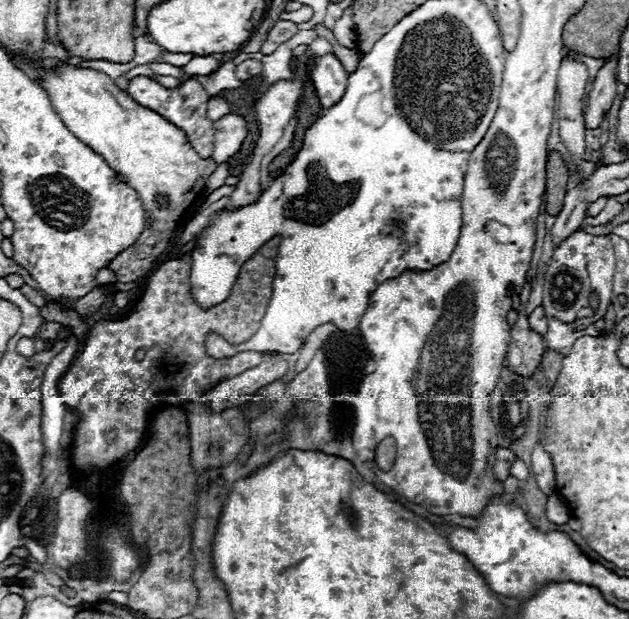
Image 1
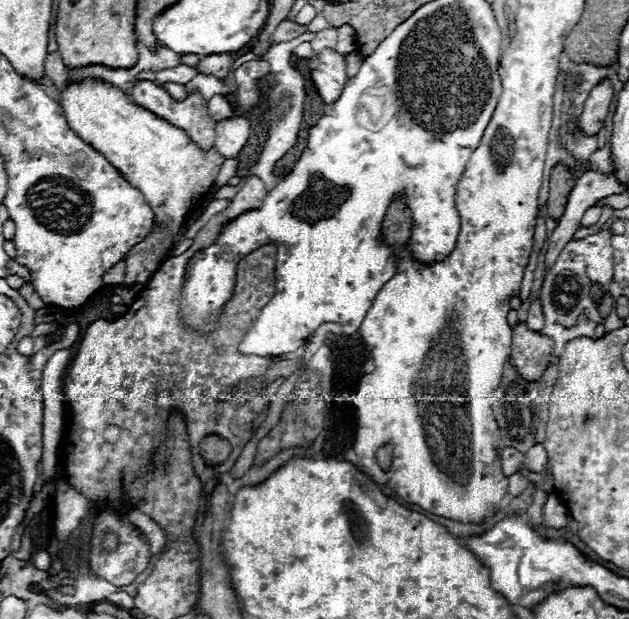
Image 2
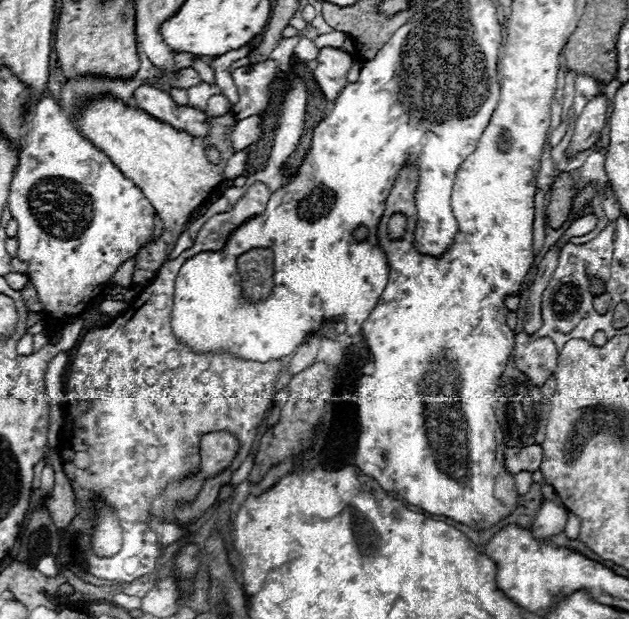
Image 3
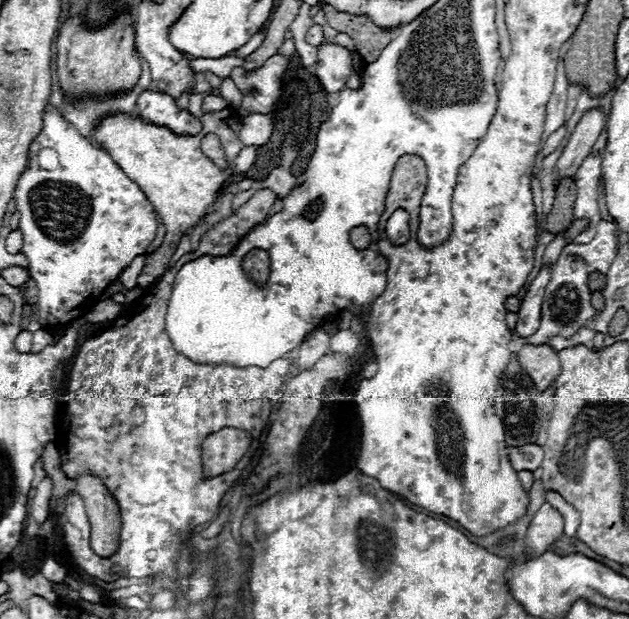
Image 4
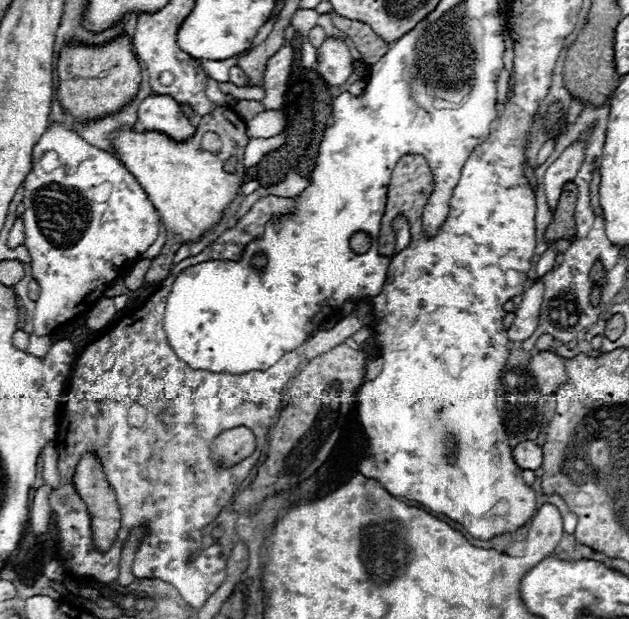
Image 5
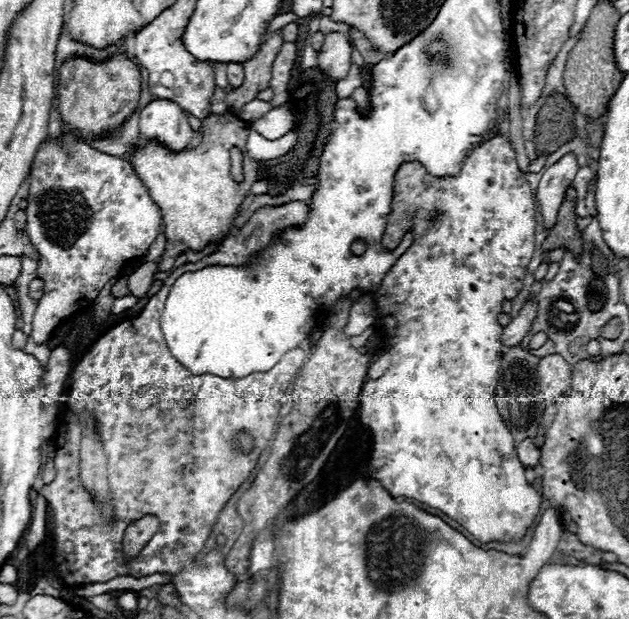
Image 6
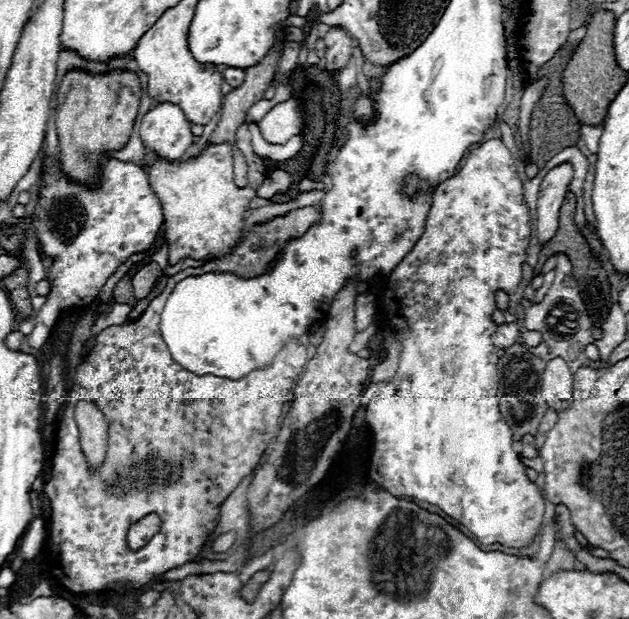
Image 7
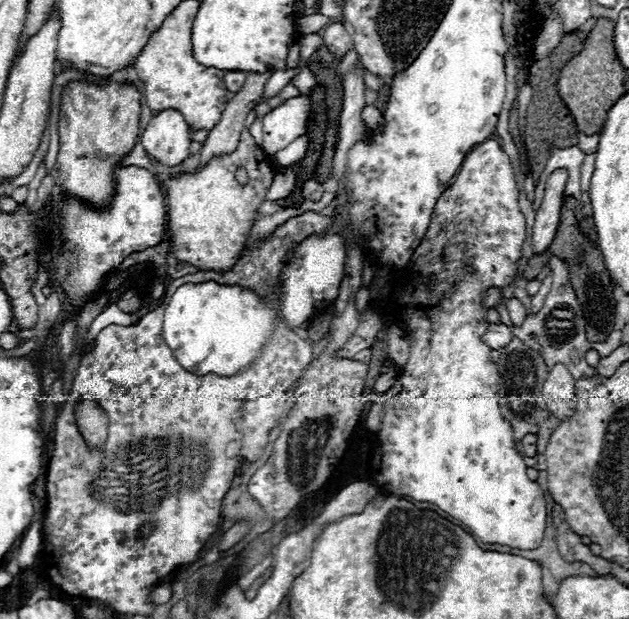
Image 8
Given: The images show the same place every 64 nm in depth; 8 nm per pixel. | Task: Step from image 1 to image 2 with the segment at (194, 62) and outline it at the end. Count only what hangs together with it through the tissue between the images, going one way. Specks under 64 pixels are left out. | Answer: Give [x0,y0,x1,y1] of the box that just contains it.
[196,54,234,78]

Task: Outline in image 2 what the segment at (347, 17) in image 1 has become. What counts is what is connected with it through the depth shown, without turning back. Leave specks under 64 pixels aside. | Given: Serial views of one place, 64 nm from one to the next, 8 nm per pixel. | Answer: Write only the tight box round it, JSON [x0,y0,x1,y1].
[336,24,356,54]

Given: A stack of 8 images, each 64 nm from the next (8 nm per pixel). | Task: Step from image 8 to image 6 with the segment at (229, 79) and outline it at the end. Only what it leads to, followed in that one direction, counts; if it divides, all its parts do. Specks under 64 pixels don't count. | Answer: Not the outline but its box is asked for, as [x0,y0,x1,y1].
[228,64,244,86]

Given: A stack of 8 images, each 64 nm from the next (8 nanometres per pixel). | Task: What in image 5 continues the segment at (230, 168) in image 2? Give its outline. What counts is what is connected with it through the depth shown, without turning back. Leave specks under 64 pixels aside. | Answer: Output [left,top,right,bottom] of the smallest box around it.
[240,134,286,168]

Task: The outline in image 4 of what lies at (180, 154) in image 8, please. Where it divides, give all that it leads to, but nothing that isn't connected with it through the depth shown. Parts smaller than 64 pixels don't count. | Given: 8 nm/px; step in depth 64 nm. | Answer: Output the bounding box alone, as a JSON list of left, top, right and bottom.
[138,90,202,134]

